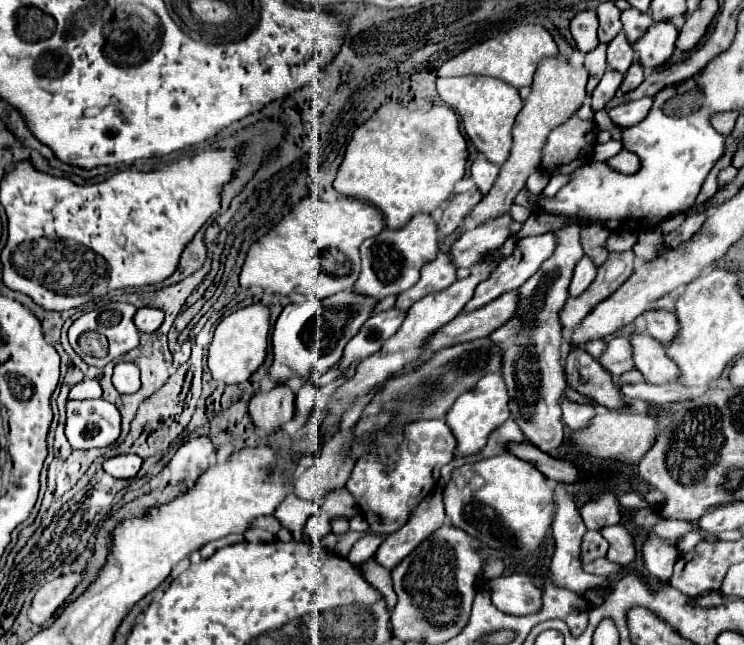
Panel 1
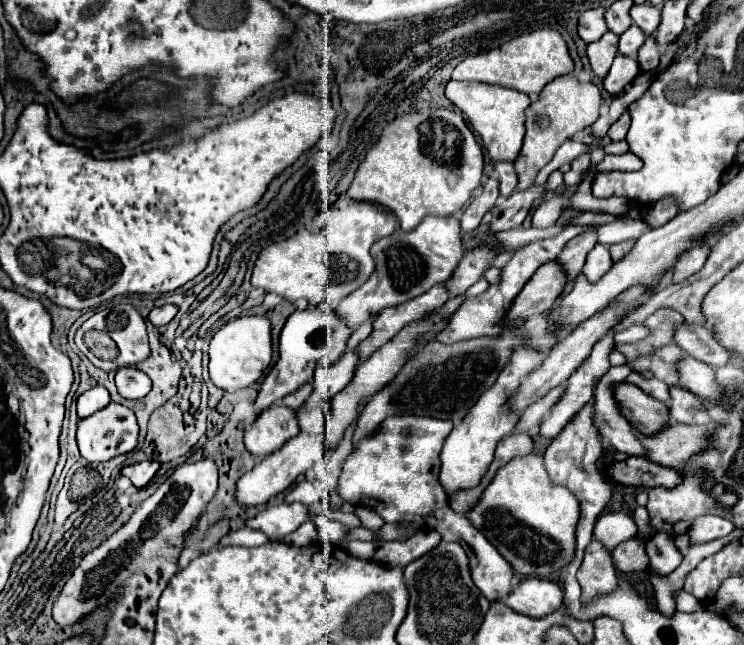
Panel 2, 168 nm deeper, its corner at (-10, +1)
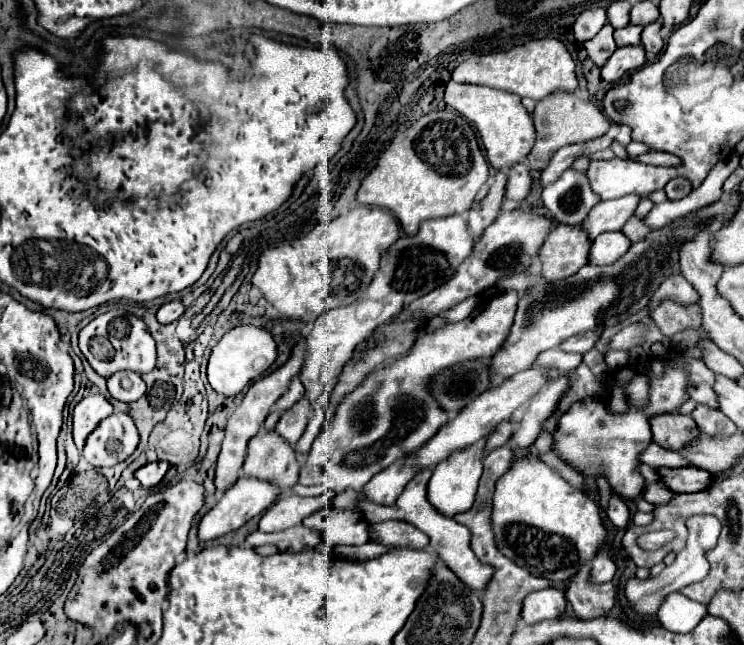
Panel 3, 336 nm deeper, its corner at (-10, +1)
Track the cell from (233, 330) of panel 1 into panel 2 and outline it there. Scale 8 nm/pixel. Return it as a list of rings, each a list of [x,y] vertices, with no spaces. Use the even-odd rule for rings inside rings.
[[[239,316],[229,320],[209,342],[209,378],[225,390],[235,392],[255,384],[271,364],[271,324],[265,316]]]

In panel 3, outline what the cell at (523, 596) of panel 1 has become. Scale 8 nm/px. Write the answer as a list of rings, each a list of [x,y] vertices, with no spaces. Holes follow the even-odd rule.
[[[545,588],[537,590],[525,596],[523,608],[521,608],[521,618],[527,624],[535,624],[539,620],[551,620],[563,616],[567,610],[567,600],[565,594],[559,588]]]

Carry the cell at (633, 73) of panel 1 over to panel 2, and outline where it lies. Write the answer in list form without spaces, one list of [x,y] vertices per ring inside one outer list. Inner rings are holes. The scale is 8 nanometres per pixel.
[[[649,36],[643,44],[643,48],[639,50],[639,64],[641,64],[641,70],[643,72],[649,72],[649,70],[655,70],[657,64],[659,64],[659,46],[655,44],[655,36]]]

